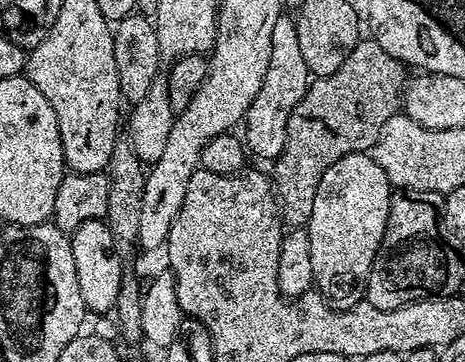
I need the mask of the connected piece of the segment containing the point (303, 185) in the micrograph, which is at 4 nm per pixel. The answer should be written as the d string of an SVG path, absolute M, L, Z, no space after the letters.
M362 38L338 70L311 83L310 89L288 118L284 150L272 164L274 196L278 200L283 225L301 228L310 220L312 202L316 202L316 186L320 186L320 178L328 174L328 166L340 162L340 158L353 152L369 153L373 149L376 138L380 138L384 122L388 122L388 118L399 111L404 85L408 80L406 72L404 65L392 58L388 50L384 50L372 38Z

